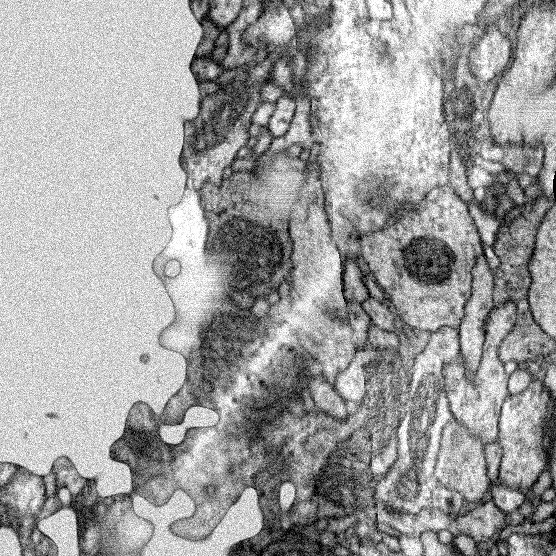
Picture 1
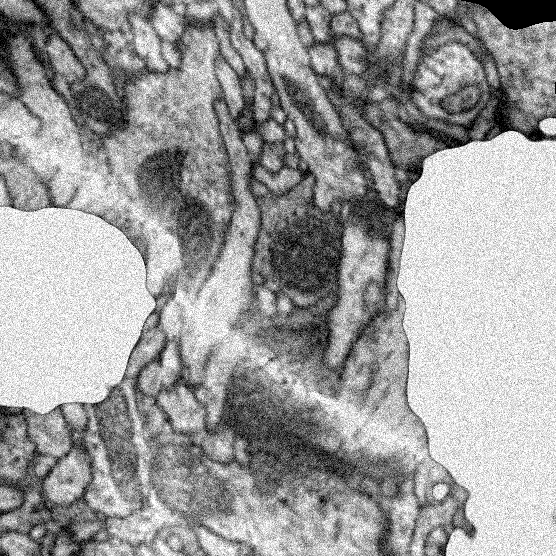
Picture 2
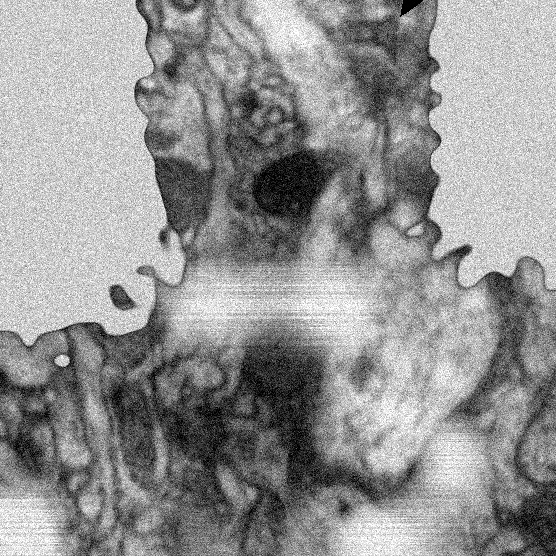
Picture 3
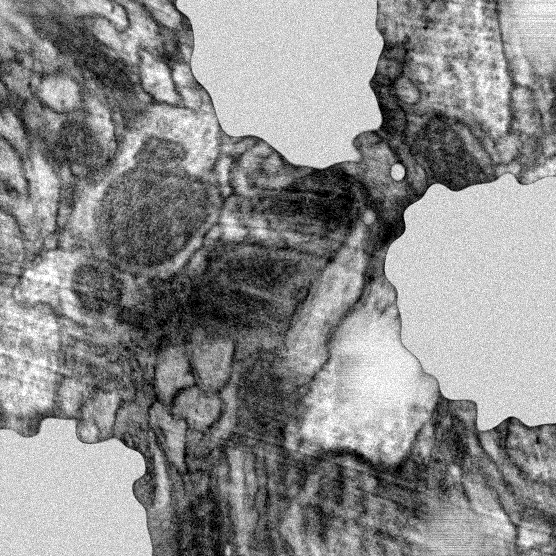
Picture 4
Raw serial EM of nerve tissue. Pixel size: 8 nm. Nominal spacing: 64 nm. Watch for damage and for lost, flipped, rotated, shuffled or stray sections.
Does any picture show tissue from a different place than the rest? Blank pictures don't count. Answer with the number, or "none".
none

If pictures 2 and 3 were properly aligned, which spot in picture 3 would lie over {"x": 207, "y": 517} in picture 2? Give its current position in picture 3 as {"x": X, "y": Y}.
{"x": 226, "y": 462}

